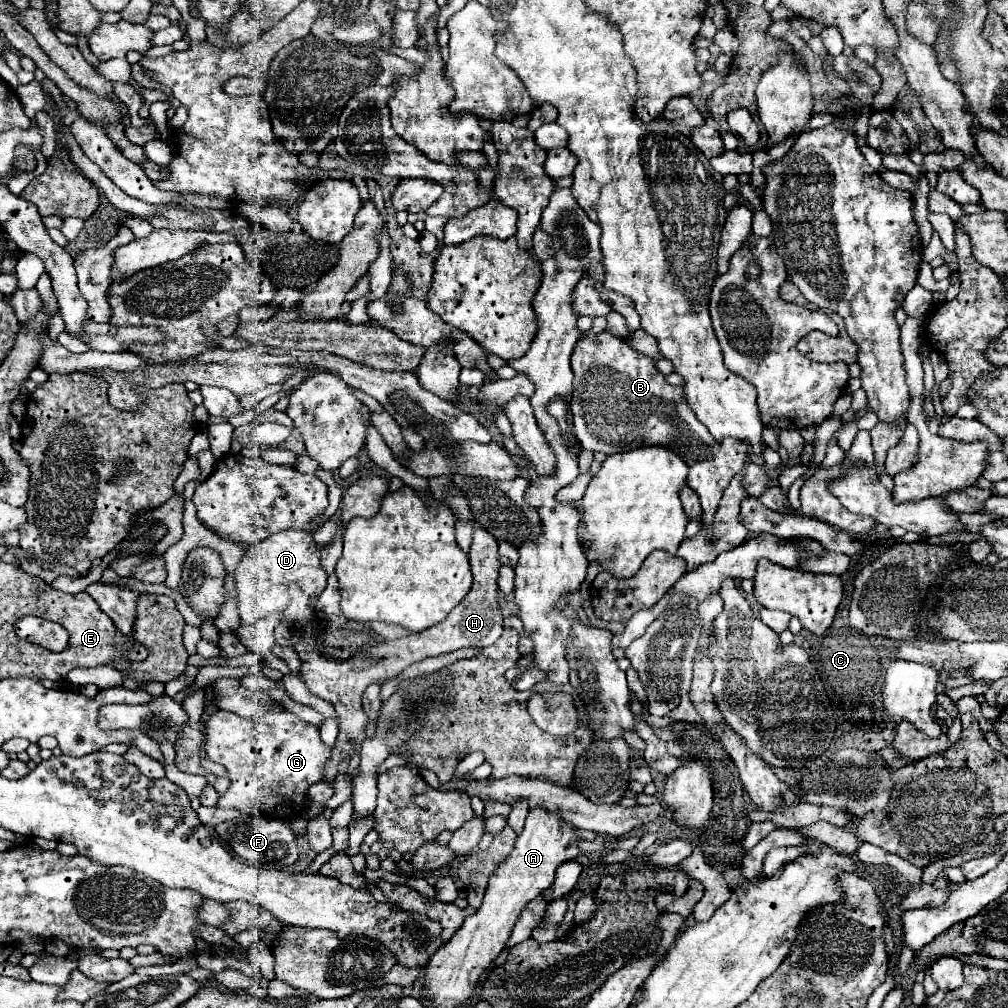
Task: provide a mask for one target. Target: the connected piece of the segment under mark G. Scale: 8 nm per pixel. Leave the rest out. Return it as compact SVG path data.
M216 710L206 720L204 754L226 768L230 786L218 796L216 808L232 808L250 816L290 820L308 806L306 790L324 780L324 766L332 750L320 740L320 730L292 712L266 714L262 720L242 718L228 710Z

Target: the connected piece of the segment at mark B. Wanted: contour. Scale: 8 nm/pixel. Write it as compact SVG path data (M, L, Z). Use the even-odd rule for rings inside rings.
M606 330L578 340L572 354L572 372L574 392L570 410L574 416L574 432L582 448L604 454L620 454L644 446L670 448L682 456L690 468L686 482L700 496L704 528L710 530L726 486L744 466L748 446L734 438L716 442L686 404L682 388L670 386L652 358L636 352L622 338Z

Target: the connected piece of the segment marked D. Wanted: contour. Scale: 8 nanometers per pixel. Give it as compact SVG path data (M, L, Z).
M286 530L272 534L240 560L236 568L238 582L238 612L242 626L254 624L270 612L282 612L288 624L296 624L302 616L312 616L314 610L308 606L312 594L320 594L326 588L328 574L320 566L320 554L312 534Z

